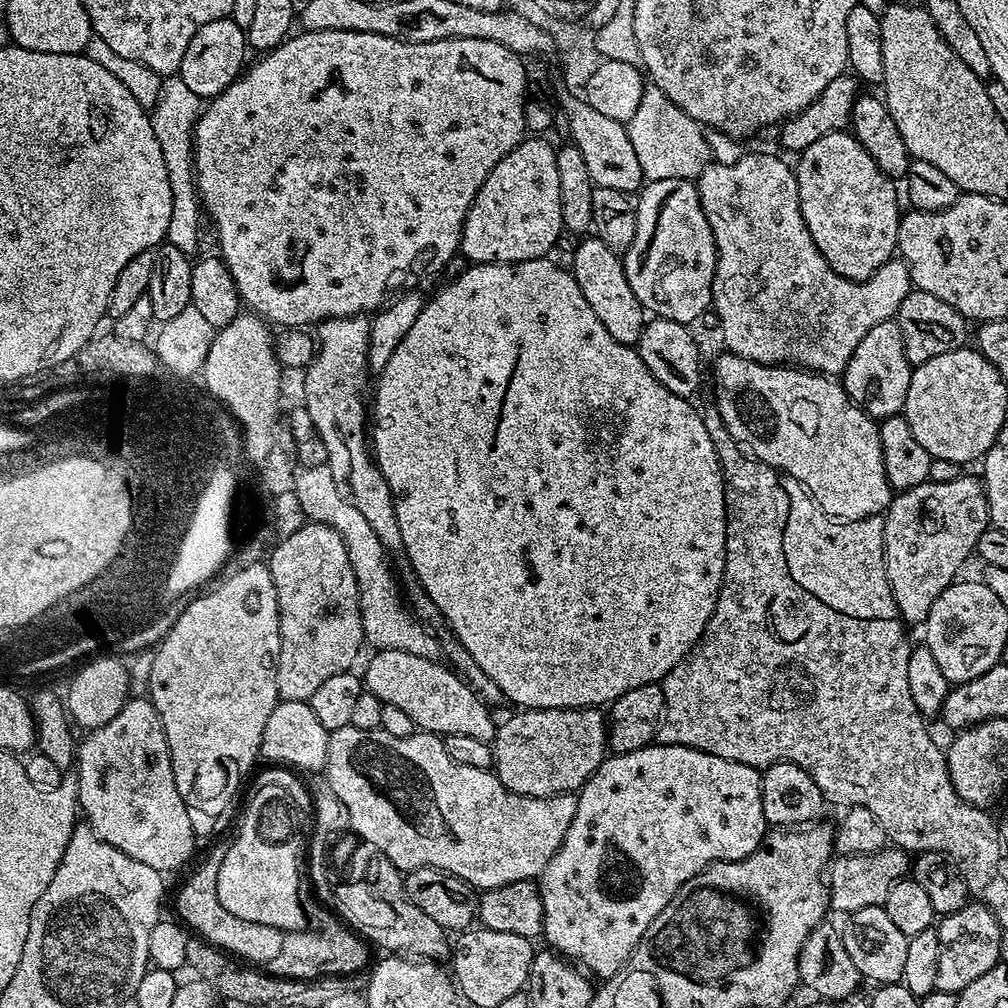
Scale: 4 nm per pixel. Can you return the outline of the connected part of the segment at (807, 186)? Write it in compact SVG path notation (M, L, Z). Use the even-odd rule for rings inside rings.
M841 130L822 134L818 142L810 142L806 150L799 153L795 161L794 171L798 182L798 198L802 218L806 222L806 230L810 230L810 238L814 238L814 246L826 258L835 272L847 280L868 280L887 260L893 259L897 251L898 230L902 215L902 204L898 199L898 188L891 179L866 154L851 131Z

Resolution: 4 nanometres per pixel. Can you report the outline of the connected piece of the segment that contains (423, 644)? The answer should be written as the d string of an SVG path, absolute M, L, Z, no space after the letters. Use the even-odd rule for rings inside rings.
M380 544L377 548L368 548L366 552L358 550L358 554L354 554L354 562L350 562L356 582L362 582L362 592L358 592L358 602L365 641L369 645L373 644L371 647L376 650L382 648L406 650L406 654L418 654L418 658L440 660L442 656L440 640L422 629L425 627L417 623L413 613L405 606L401 591L392 582L392 574L388 570L384 556L386 549Z

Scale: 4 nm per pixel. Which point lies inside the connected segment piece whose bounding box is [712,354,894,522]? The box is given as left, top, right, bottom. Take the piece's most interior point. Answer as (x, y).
(804, 425)

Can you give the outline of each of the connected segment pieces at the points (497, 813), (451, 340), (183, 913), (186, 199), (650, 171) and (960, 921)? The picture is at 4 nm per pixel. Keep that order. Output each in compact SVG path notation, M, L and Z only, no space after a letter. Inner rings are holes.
M348 724L345 728L339 728L333 732L329 732L326 779L329 786L334 790L334 794L338 794L338 802L342 802L347 827L363 843L365 840L370 847L376 848L372 850L375 850L379 855L385 856L390 862L394 862L394 866L399 868L401 873L407 874L416 868L439 869L447 875L463 880L465 884L476 890L487 890L489 888L497 888L498 886L506 886L510 882L536 880L546 867L548 860L559 849L567 828L570 826L571 819L574 818L574 814L576 813L575 795L519 796L510 790L506 790L506 786L502 786L502 782L496 776L495 771L479 772L478 770L474 770L474 766L458 766L458 762L454 762L450 758L450 754L446 754L443 739L434 732L417 730L411 732L406 738L394 738L394 734L385 732L381 727L374 730L358 730L352 724Z
M552 258L539 260L523 260L517 264L472 264L458 277L449 279L444 289L437 296L427 297L422 314L414 318L414 326L398 342L398 350L386 362L384 369L374 380L376 397L370 400L370 452L376 461L377 468L384 476L392 498L396 505L398 530L402 552L408 555L408 564L412 567L415 583L434 602L439 610L443 623L448 623L451 635L470 654L473 664L479 666L482 674L486 674L502 690L505 701L513 700L516 706L527 710L530 708L600 708L611 706L626 690L635 690L638 686L655 684L663 681L666 673L680 661L686 653L700 640L706 630L710 618L714 614L714 606L718 602L718 590L722 586L724 559L726 558L726 506L724 505L724 471L720 469L720 459L716 453L714 442L704 425L704 417L691 408L689 401L678 394L670 394L666 386L662 386L646 370L639 351L635 347L614 342L610 334L606 334L606 326L598 322L594 310L590 310L590 302L582 298L582 290L578 290L578 282L567 267L559 268Z
M221 846L212 848L205 854L204 861L189 874L188 881L181 886L180 893L176 896L175 915L185 929L191 930L199 939L207 940L213 948L227 952L229 956L249 965L265 966L281 953L285 933L272 926L234 918L234 914L230 914L218 902L218 870L222 866L222 858L226 858L227 853L227 847Z
M175 76L163 77L158 90L158 98L149 109L151 125L162 150L163 161L170 178L171 212L165 239L181 252L193 253L198 242L198 218L200 203L196 195L195 175L192 167L192 130L202 111L201 97L189 90L186 82Z
M654 83L645 87L642 101L637 110L634 110L632 118L625 121L624 125L647 181L661 181L667 178L694 180L701 170L711 163L701 125L680 107L674 106Z
M969 902L965 908L939 917L935 925L938 934L938 978L936 990L959 994L970 982L982 978L1001 963L1000 927L990 909L979 902Z

